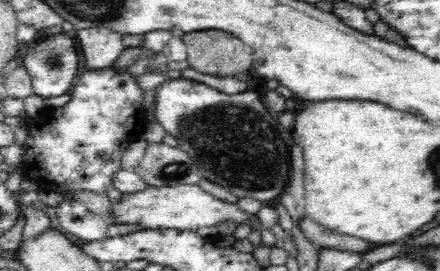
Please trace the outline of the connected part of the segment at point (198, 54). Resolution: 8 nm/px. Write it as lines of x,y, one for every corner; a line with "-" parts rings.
220,30
193,31
182,37
191,69
229,77
251,69
254,51
237,37

